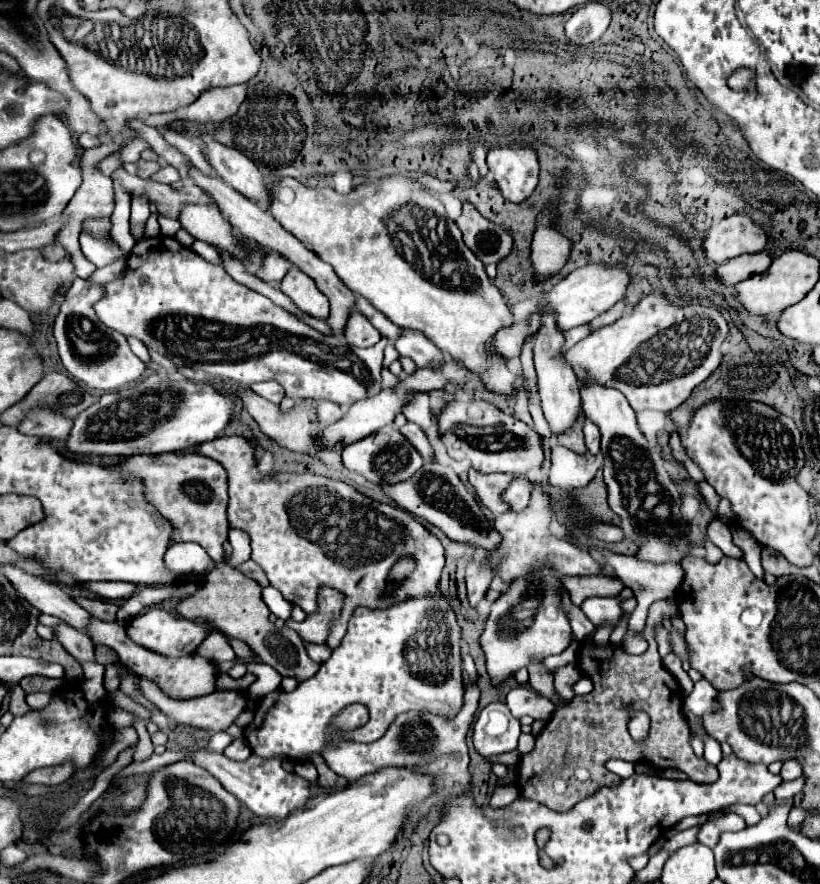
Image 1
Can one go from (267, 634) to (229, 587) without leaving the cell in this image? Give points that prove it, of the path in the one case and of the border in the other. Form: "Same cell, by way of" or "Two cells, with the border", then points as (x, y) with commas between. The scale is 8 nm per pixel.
Same cell, by way of (234, 591)

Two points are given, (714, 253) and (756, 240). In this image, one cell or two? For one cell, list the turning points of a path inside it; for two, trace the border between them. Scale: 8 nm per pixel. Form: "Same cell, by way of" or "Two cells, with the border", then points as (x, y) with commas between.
Same cell, by way of (735, 244)

